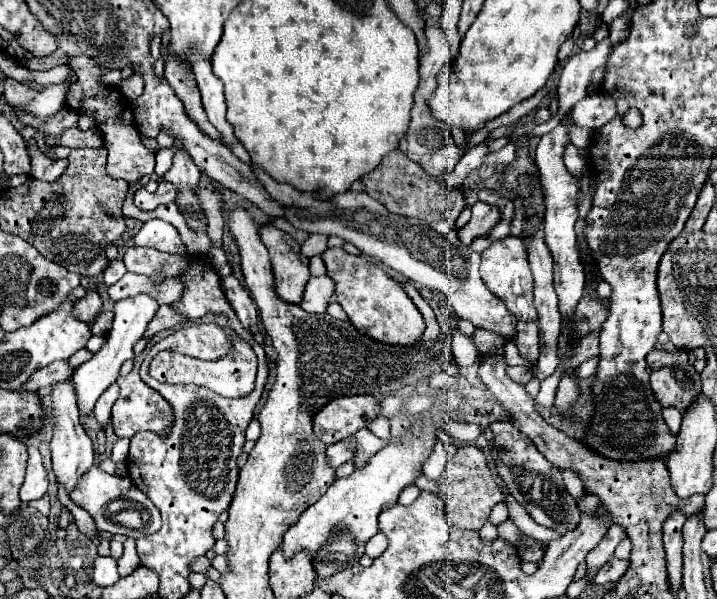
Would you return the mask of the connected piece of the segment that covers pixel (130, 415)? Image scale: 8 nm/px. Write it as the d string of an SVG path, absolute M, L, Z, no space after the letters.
M143 353L141 356L135 357L132 371L127 376L117 380L117 384L121 386L121 394L119 394L119 398L117 398L117 402L113 404L113 410L111 410L111 422L113 422L113 430L115 430L117 438L131 438L131 436L135 436L137 432L143 432L143 430L155 432L161 438L165 438L165 436L169 436L169 430L173 426L175 412L173 412L171 404L163 396L159 396L159 392L149 388L140 378L140 366L144 358Z

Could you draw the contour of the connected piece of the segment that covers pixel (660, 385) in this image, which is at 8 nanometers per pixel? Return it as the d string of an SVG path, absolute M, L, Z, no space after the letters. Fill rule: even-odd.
M687 364L681 370L681 376L689 378L677 378L677 368L675 366L663 366L651 372L651 388L655 398L659 400L661 406L675 406L685 412L689 404L693 402L693 396L701 392L701 378L697 370Z

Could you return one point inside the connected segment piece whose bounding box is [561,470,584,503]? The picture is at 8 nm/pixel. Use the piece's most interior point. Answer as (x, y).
(574, 486)

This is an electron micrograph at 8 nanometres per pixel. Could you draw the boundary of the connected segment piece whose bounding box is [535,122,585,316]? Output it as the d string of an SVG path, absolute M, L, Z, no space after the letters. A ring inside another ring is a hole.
M559 122L549 134L541 136L539 146L535 150L535 164L539 170L541 188L545 192L545 244L549 246L553 260L555 260L555 292L559 296L559 310L561 316L573 316L573 308L581 298L585 286L585 274L579 264L577 252L577 238L575 238L575 220L577 220L577 186L573 176L567 172L563 164L563 152L571 144L569 140L569 126Z

